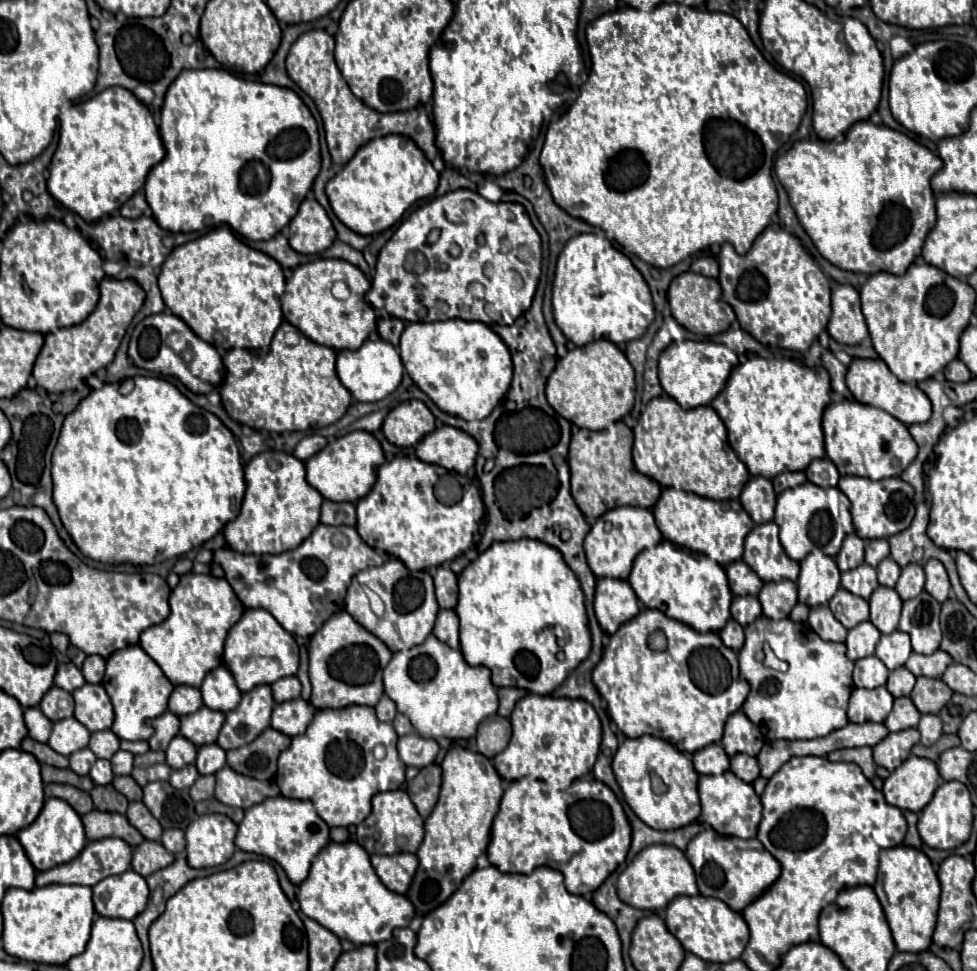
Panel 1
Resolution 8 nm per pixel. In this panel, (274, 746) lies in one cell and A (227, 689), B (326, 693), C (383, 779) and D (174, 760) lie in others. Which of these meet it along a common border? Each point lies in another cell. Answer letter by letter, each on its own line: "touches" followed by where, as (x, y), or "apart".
A: apart
B: apart
C: touches (278, 757)
D: apart

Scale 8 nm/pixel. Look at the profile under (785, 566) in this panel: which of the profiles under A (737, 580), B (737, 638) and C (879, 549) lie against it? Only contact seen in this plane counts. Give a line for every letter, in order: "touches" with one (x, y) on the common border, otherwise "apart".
A: touches (753, 570)
B: apart
C: apart

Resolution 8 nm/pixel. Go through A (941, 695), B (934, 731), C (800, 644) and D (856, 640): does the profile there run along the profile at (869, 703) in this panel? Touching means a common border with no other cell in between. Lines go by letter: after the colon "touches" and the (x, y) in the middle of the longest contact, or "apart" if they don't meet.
A: apart
B: apart
C: touches (847, 706)
D: apart

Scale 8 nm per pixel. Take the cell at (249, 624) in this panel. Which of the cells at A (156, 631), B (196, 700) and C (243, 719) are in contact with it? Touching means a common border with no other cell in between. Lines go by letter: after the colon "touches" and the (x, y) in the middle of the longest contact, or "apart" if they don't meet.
A: touches (228, 633)
B: apart
C: touches (255, 686)

